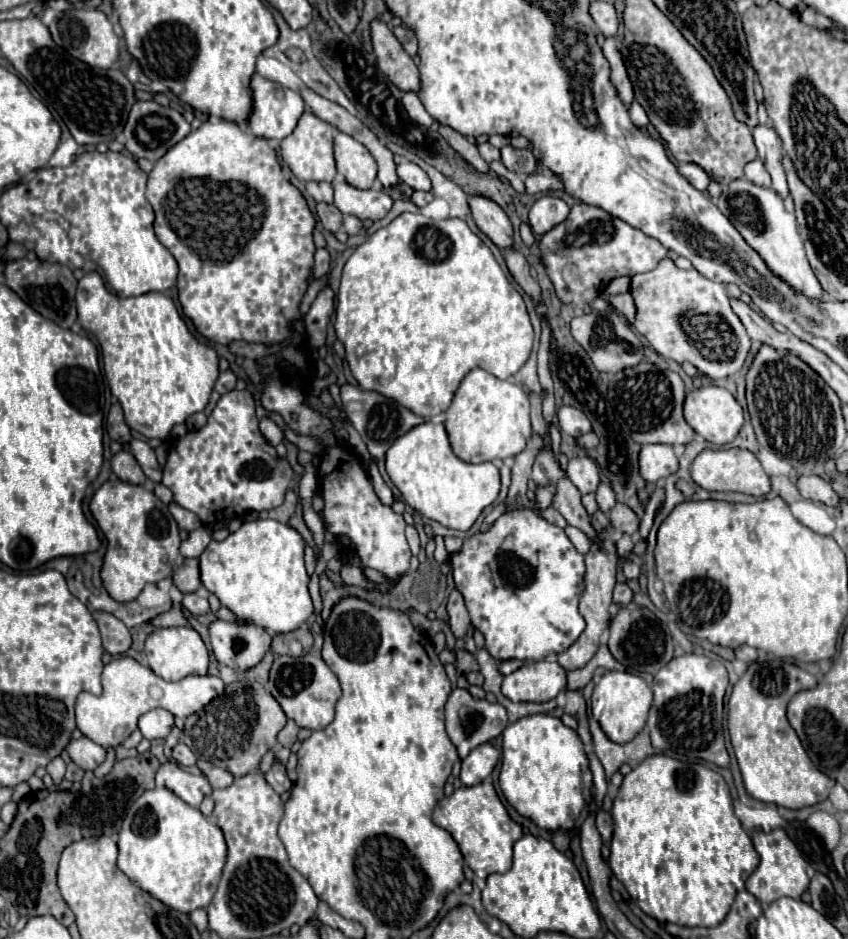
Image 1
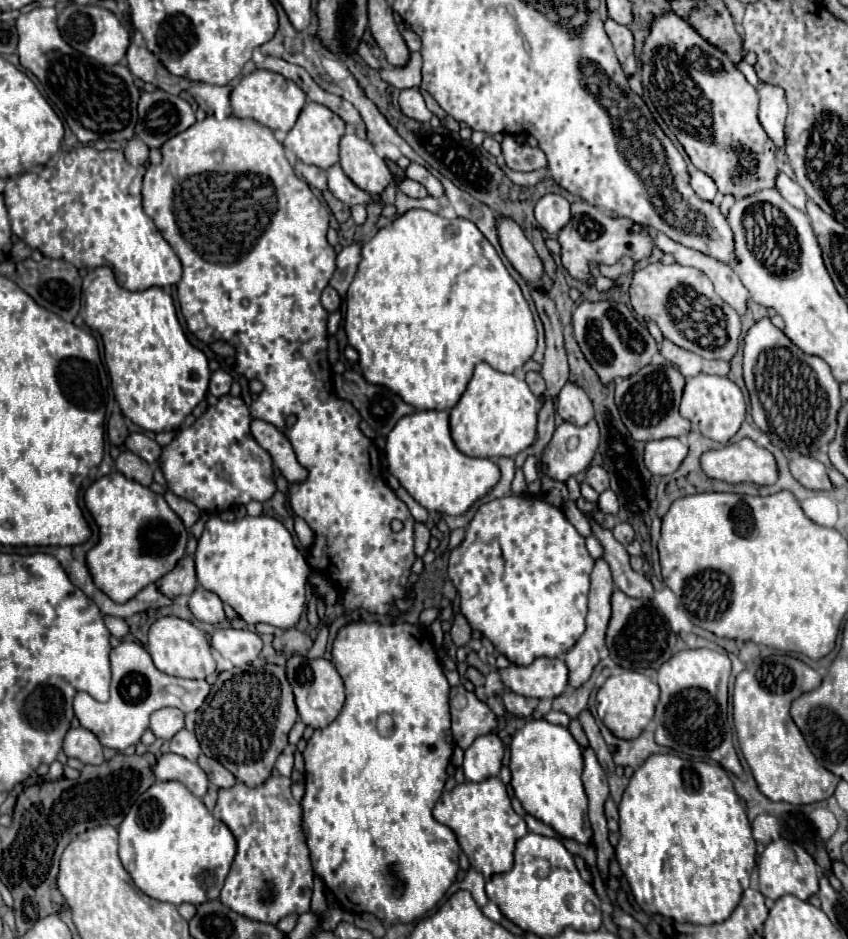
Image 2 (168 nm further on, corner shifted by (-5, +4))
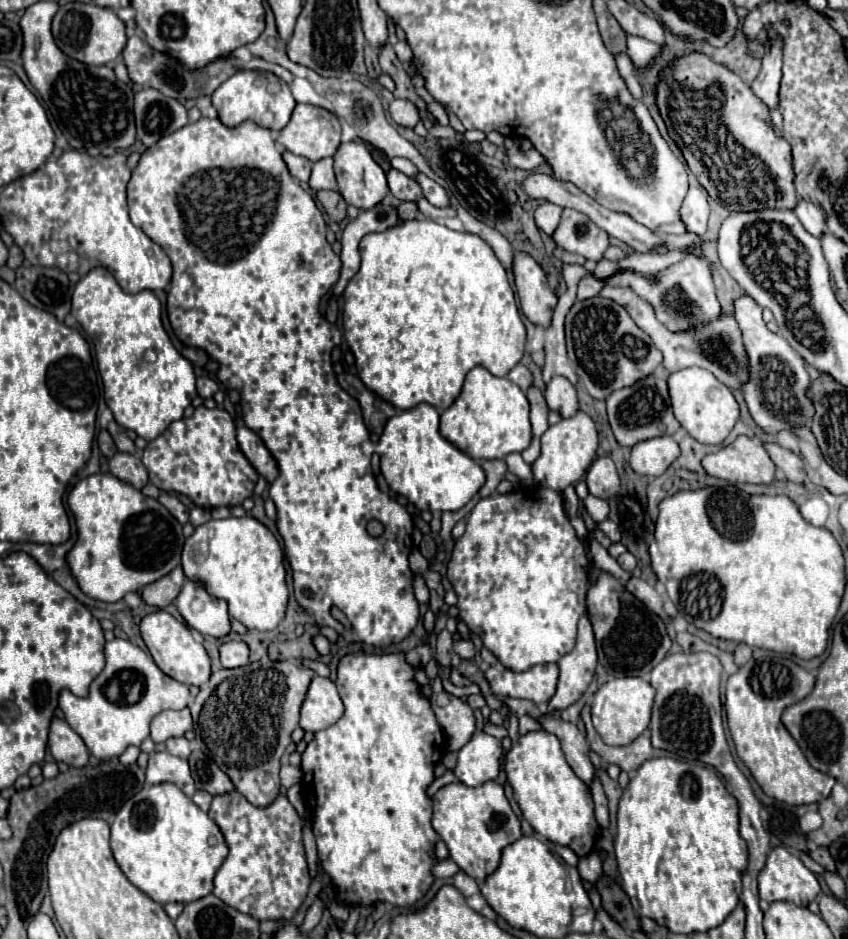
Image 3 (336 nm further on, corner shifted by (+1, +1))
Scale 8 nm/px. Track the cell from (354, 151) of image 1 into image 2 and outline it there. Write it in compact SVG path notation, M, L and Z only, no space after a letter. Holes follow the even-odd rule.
M346 133L340 139L340 167L344 169L344 173L350 177L350 181L356 187L360 187L362 191L368 191L370 195L380 195L388 187L388 183L392 181L390 169L386 167L384 159L374 151L374 145L366 139L360 139L350 133Z

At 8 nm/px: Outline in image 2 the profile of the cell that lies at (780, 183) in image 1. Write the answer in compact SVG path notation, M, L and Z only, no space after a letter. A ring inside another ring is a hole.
M758 83L758 95L760 95L760 123L768 137L776 143L776 157L778 163L782 165L786 161L784 151L780 149L784 145L784 119L788 113L786 105L786 95L782 87L770 85L770 83Z

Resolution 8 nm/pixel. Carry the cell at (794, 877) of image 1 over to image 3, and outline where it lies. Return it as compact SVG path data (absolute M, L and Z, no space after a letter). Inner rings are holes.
M776 846L758 874L760 898L766 902L788 900L796 906L808 906L820 892L816 876L802 864L798 856L784 846Z

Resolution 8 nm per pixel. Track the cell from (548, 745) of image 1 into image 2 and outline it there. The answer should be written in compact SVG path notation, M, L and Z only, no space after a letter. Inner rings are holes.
M544 719L526 721L510 743L512 789L522 807L556 833L578 843L592 843L590 821L586 819L588 799L580 779L582 765L582 747L570 735L568 727L552 725Z

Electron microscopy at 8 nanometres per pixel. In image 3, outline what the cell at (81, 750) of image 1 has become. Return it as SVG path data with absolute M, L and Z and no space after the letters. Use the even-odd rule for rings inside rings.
M58 718L52 720L48 748L56 762L66 762L74 768L84 768L90 758L84 740L64 720Z

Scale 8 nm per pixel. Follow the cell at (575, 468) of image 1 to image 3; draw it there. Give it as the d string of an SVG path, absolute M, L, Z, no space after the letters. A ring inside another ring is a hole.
M596 458L586 472L586 484L592 496L608 500L612 494L616 494L620 480L614 462L610 458Z

